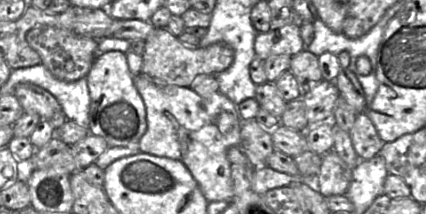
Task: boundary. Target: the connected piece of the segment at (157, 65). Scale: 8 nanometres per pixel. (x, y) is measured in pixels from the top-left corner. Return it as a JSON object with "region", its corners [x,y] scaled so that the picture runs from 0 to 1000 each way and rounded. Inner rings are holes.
{"region":[[[366,131],[340,187],[333,266],[331,346],[347,350],[364,393],[444,407],[465,350],[509,350],[531,327],[549,285],[549,234],[528,196],[509,196],[486,220],[444,224],[392,131]]]}

